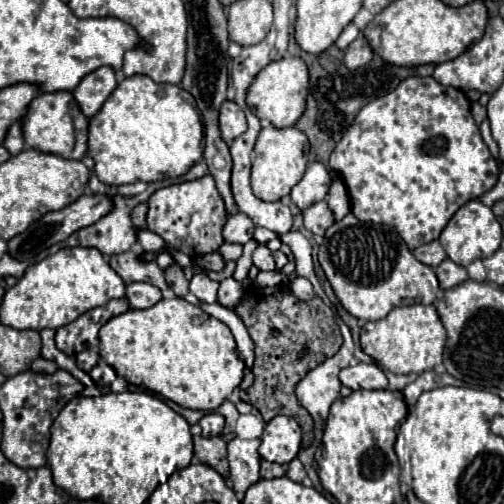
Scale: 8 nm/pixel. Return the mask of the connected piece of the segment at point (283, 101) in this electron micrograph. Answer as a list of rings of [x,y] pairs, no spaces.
[[[281,58],[277,62],[271,62],[255,80],[251,82],[251,88],[247,90],[247,106],[259,116],[261,120],[271,122],[275,128],[289,128],[293,126],[299,116],[305,110],[305,98],[307,98],[307,66],[299,58]]]

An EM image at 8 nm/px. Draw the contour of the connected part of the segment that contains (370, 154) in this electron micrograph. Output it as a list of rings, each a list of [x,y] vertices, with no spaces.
[[[411,76],[387,96],[363,106],[335,146],[329,168],[341,176],[349,190],[351,212],[363,222],[393,226],[411,250],[437,240],[449,218],[463,204],[491,190],[499,178],[499,166],[479,134],[467,96],[457,88],[441,86],[431,76]]]

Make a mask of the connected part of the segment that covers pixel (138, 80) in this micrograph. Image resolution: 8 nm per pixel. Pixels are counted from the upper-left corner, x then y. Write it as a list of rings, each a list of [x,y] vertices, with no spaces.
[[[135,74],[135,76],[129,76],[123,82],[119,82],[117,88],[113,90],[113,94],[105,100],[103,108],[89,120],[89,152],[87,152],[87,156],[93,158],[93,162],[95,162],[93,170],[95,170],[97,178],[109,186],[123,186],[123,184],[133,184],[133,182],[155,182],[161,178],[175,178],[175,176],[185,174],[193,166],[193,162],[203,156],[203,122],[201,122],[201,116],[199,116],[195,104],[191,102],[191,96],[187,100],[187,92],[181,86],[177,86],[177,84],[155,84],[149,76]]]

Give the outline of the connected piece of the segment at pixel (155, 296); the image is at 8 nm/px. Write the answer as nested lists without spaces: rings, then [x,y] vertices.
[[[135,282],[129,284],[125,290],[125,298],[129,300],[131,308],[143,310],[143,308],[151,308],[161,300],[161,292],[159,288],[155,288],[153,284],[143,284],[143,282]]]

